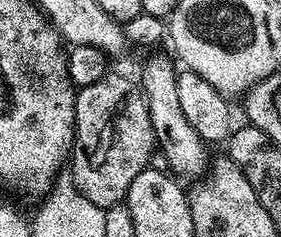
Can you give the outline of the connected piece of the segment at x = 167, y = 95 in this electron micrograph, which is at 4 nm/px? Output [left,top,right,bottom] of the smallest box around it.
[139,57,211,178]

